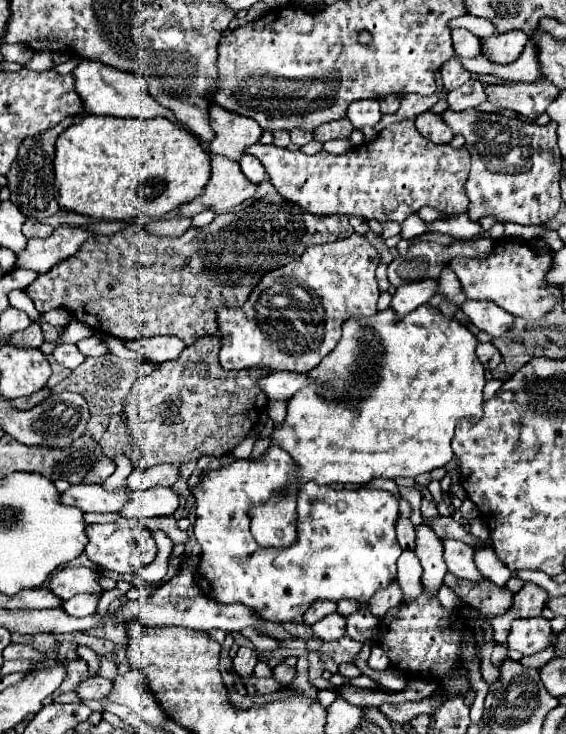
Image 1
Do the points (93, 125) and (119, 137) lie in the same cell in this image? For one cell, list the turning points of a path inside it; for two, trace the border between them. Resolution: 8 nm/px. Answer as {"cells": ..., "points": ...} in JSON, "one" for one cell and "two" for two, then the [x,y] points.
{"cells":"one","points":[[93,136]]}

